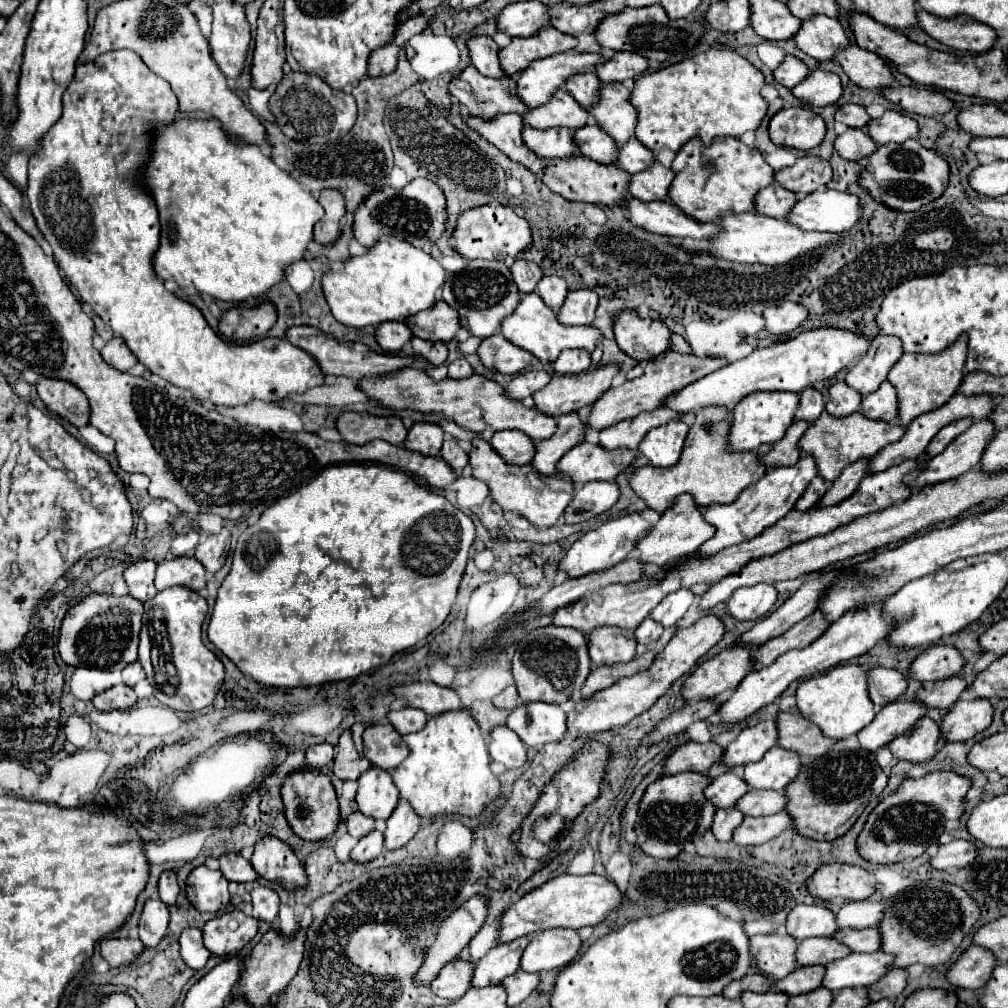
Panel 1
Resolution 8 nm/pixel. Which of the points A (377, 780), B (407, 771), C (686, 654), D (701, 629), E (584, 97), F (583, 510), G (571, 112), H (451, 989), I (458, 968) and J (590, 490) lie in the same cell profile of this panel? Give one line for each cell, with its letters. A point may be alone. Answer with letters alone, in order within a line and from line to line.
A
B
C D
E
F J
G
H I

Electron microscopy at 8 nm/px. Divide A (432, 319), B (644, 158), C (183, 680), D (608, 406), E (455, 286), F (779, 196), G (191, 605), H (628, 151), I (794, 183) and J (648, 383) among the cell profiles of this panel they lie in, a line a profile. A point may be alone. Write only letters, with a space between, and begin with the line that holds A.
A
B H
C G
D J
E
F
I

